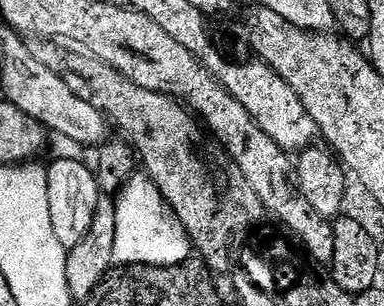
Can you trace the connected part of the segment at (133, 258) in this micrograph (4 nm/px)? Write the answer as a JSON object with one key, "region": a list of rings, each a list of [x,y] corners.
{"region":[[[135,175],[116,198],[115,251],[117,265],[183,265],[190,260],[191,238],[177,223],[161,192],[147,175]]]}

